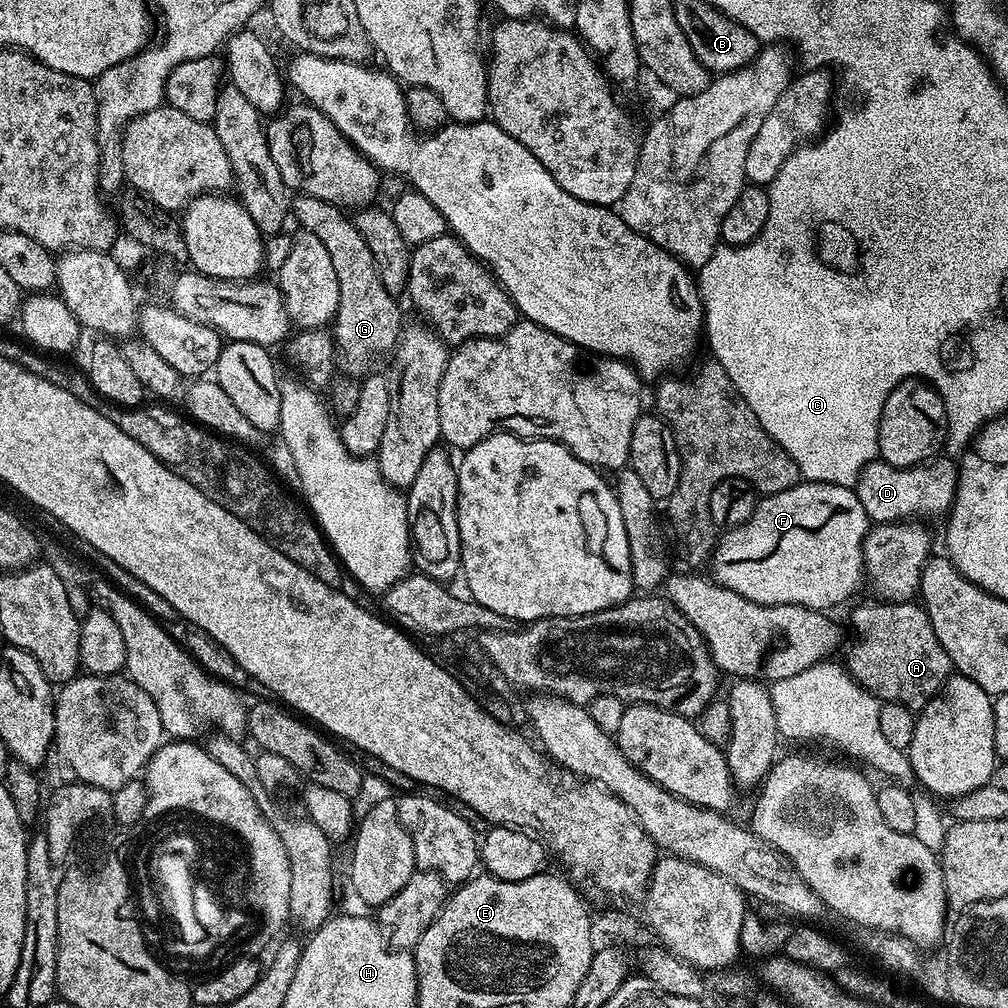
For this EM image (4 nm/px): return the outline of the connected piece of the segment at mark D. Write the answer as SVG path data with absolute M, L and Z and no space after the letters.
M877 458L860 472L854 491L873 525L895 524L909 518L924 518L920 516L943 517L956 497L959 477L960 469L952 458L937 458L914 468L895 468Z

